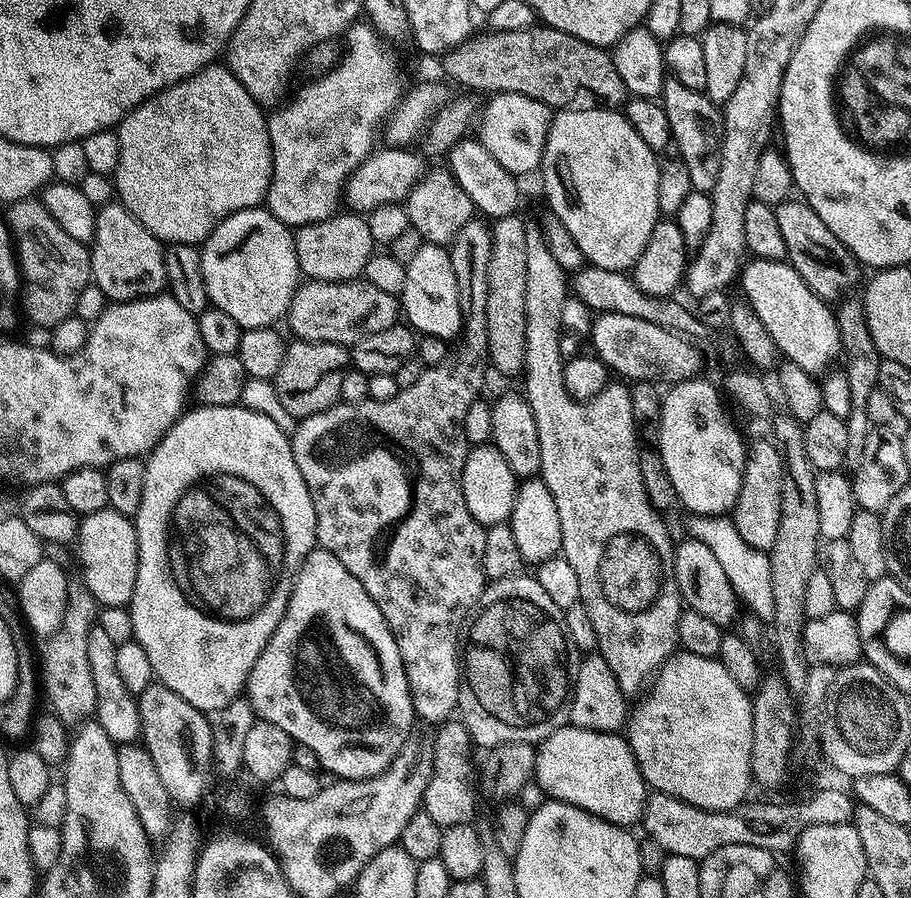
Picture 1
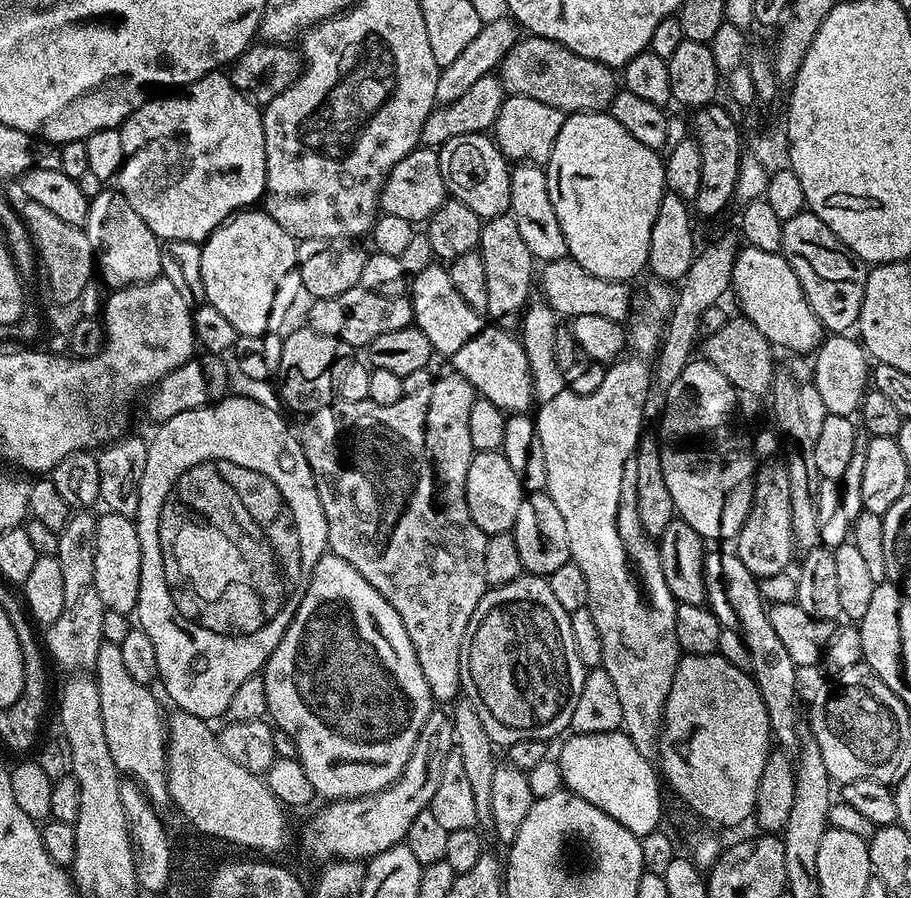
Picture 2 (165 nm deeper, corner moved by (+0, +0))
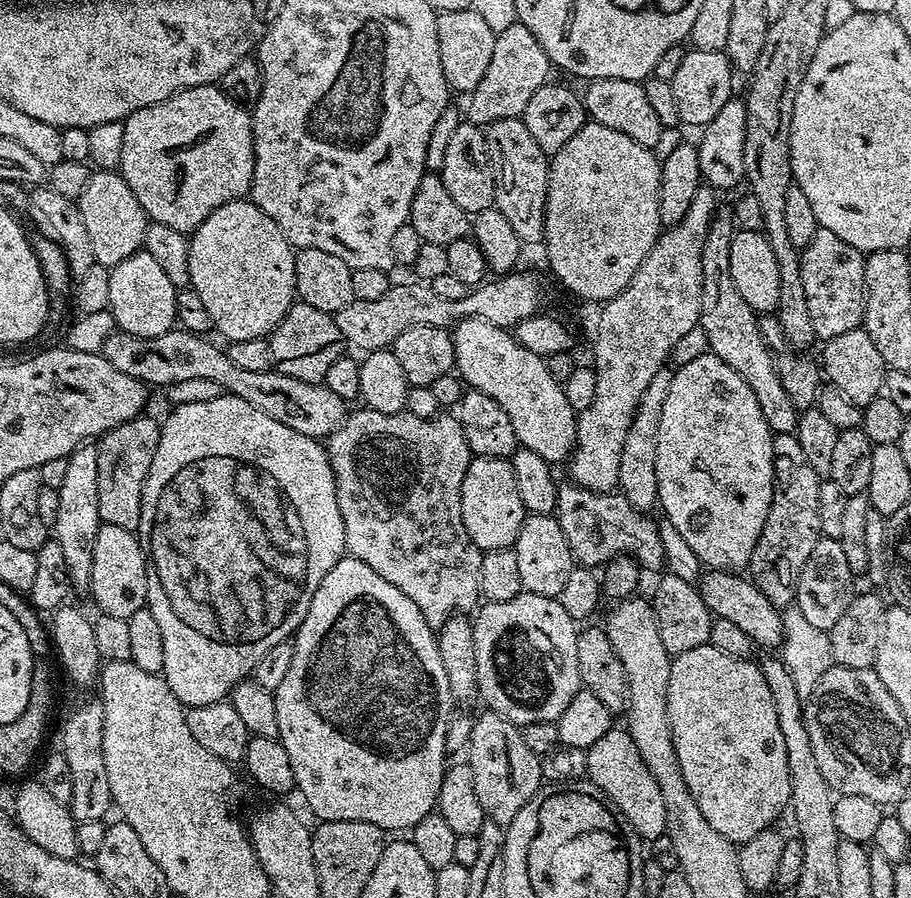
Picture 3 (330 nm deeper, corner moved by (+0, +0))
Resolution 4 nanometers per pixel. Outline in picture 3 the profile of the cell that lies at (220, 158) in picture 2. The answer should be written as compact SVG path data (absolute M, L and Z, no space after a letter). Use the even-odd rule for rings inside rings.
M216 84L183 88L162 102L134 110L122 123L125 134L118 171L126 186L134 190L134 198L138 198L151 223L191 234L214 210L245 199L251 193L254 178L252 117L245 105L235 104Z

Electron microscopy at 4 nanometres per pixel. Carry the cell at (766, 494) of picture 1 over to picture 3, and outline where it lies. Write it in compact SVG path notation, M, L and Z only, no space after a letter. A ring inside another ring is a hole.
M795 434L772 437L772 501L762 526L762 534L754 546L747 571L750 579L779 610L793 603L798 590L799 575L810 557L810 550L822 537L819 522L819 488L821 479L806 462L804 451Z

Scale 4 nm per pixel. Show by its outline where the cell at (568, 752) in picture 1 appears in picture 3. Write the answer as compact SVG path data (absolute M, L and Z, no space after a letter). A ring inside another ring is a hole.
M613 726L608 733L602 735L593 745L587 748L587 779L618 806L618 810L630 822L632 830L639 834L641 841L656 840L666 833L666 805L662 802L662 784L657 777L646 770L646 762L642 762L642 754L634 746L634 738L619 726Z

